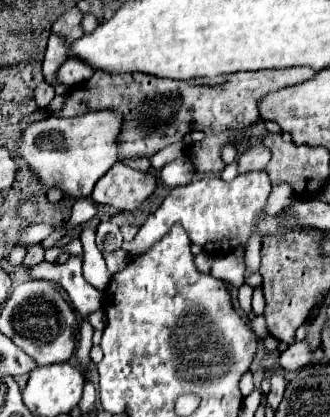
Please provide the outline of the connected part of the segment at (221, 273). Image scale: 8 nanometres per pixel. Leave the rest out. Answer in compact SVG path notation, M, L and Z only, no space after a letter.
M222 254L222 258L214 260L210 274L214 274L216 278L220 278L224 282L230 282L236 288L240 288L244 284L244 270L246 270L244 258L238 258L234 254L232 256Z

